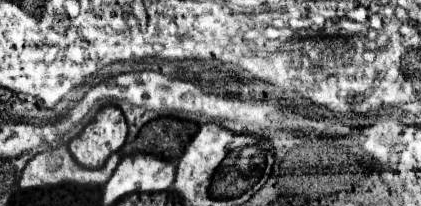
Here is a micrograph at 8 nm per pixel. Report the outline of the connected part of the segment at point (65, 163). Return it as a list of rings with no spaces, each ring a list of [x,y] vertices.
[[[57,147],[57,149],[49,149],[43,153],[37,153],[23,169],[23,175],[19,179],[19,189],[41,189],[41,187],[59,187],[59,185],[77,185],[77,187],[103,187],[107,183],[107,179],[111,177],[111,173],[117,169],[121,157],[117,153],[113,153],[107,163],[101,169],[85,169],[81,165],[77,165],[69,153],[67,147]]]

